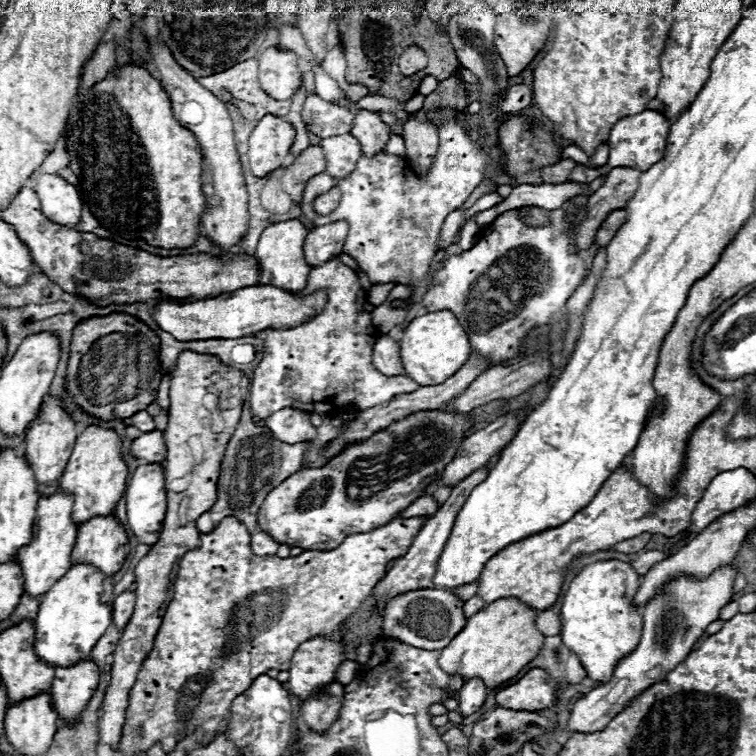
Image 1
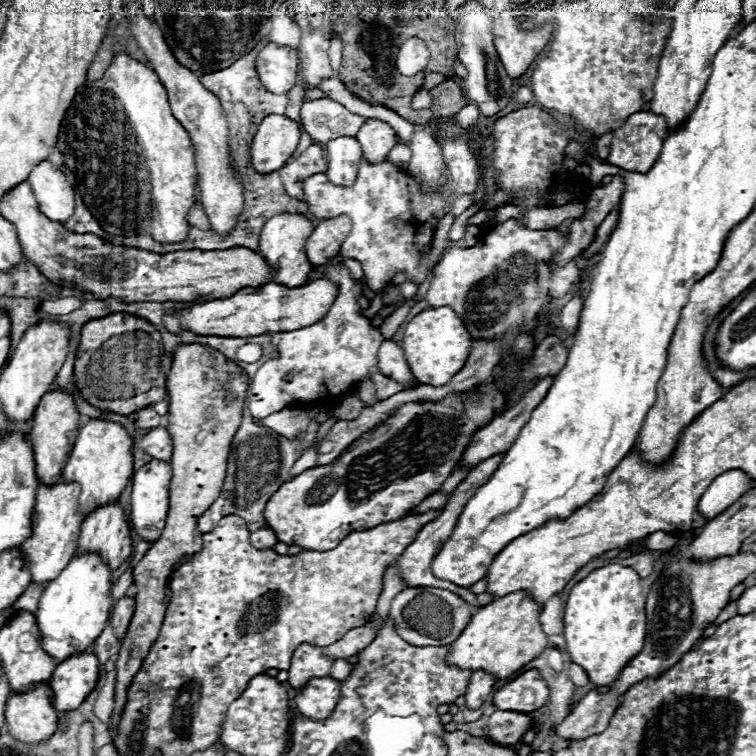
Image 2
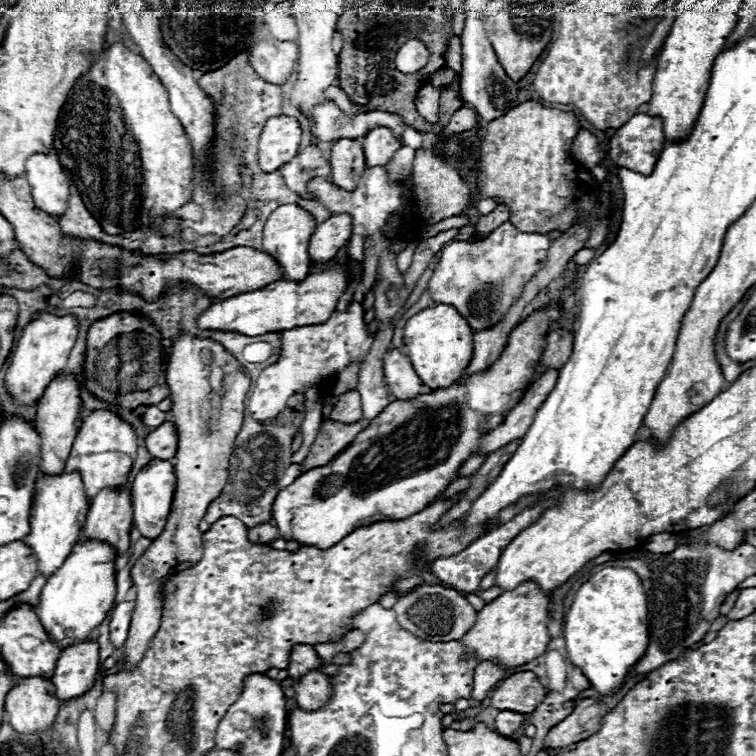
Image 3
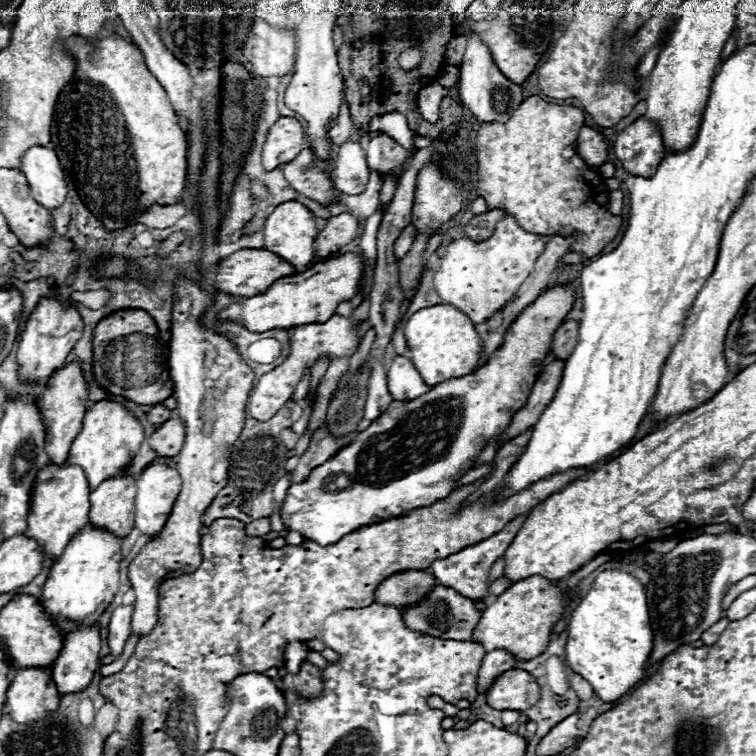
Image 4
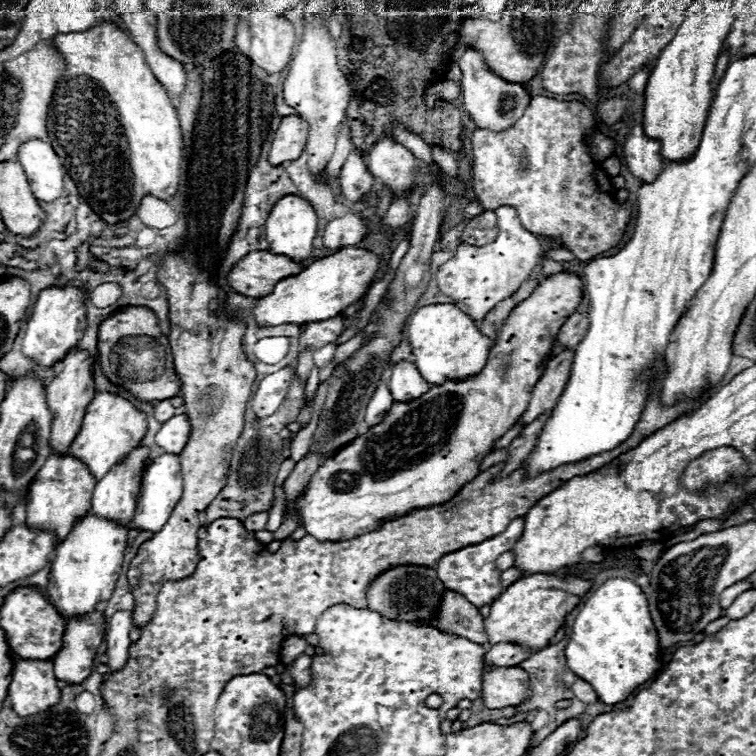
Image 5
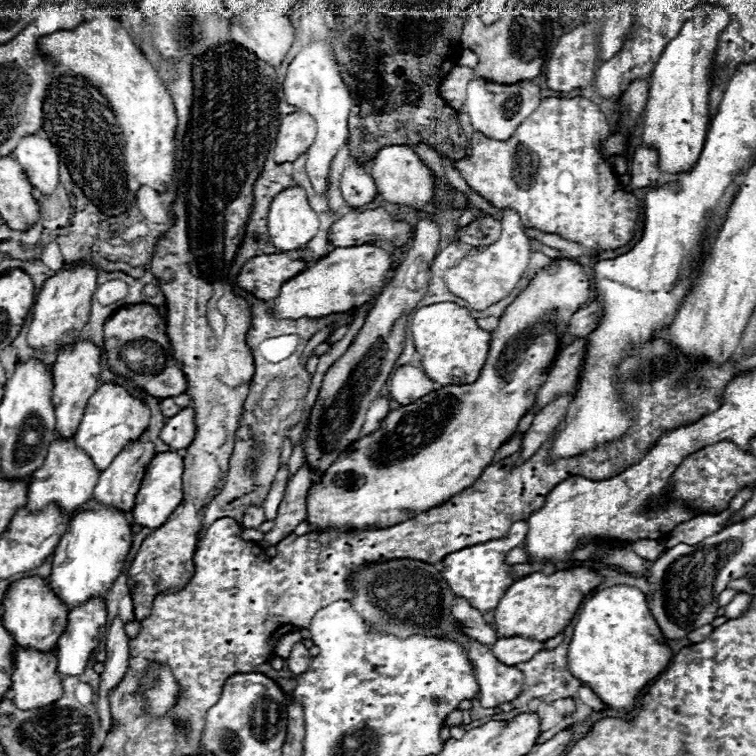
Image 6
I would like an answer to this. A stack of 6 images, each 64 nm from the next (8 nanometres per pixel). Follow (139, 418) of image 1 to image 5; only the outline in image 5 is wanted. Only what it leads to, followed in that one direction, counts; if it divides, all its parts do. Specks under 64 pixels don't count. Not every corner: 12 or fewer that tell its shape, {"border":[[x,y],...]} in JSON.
{"border":[[170,400],[154,404],[154,418],[166,422],[176,414]]}

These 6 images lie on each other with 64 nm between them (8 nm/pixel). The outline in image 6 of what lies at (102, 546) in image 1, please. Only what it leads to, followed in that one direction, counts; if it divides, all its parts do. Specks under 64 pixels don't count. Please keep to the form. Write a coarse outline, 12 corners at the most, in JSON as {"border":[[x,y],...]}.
{"border":[[132,440],[100,474],[94,498],[124,512],[156,456]]}

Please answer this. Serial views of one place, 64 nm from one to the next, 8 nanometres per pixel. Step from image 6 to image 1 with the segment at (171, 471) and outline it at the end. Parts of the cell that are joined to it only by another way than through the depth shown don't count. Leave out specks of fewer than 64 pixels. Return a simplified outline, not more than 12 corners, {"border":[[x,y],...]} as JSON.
{"border":[[160,464],[134,470],[126,488],[128,526],[156,544],[166,514]]}

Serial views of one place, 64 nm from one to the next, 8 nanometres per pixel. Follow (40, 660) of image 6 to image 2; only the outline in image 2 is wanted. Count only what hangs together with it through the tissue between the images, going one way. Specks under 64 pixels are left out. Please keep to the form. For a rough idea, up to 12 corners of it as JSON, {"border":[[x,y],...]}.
{"border":[[40,682],[6,700],[6,730],[22,742],[54,734],[54,692]]}

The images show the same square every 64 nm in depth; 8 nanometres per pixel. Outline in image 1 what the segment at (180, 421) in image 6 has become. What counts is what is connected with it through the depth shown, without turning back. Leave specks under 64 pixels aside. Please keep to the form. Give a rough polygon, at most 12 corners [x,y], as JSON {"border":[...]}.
{"border":[[152,430],[134,440],[132,452],[146,462],[166,460],[164,432]]}

